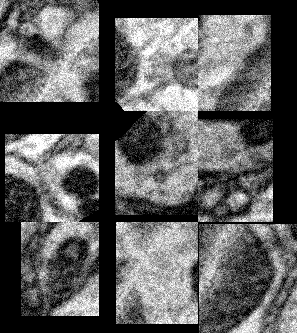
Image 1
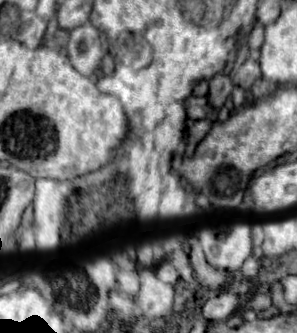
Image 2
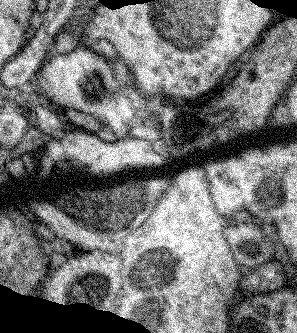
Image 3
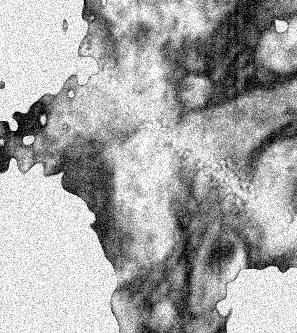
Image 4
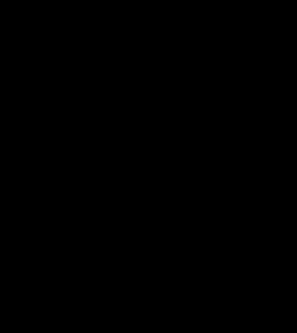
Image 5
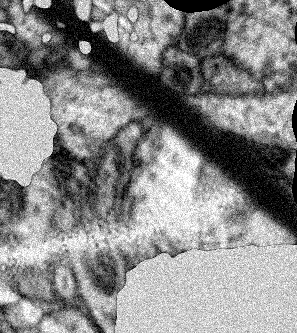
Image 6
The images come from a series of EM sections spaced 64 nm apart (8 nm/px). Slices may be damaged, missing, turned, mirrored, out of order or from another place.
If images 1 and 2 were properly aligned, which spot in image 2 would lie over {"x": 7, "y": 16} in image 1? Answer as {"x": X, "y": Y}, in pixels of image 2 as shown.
{"x": 192, "y": 274}

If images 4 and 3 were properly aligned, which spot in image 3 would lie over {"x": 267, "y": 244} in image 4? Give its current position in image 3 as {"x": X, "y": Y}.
{"x": 104, "y": 33}

